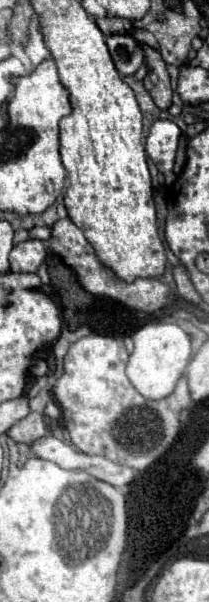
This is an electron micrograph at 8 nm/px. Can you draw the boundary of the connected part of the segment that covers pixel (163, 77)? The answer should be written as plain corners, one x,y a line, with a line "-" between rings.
143,47
145,49
145,57
147,57
147,77
143,79
145,83
145,89
149,91
149,95
153,97
155,105
161,109
161,111
167,111
171,107
171,97
173,97
173,91
171,91
171,83
169,83
169,73
167,73
167,65
163,63
161,55
151,49
151,47

